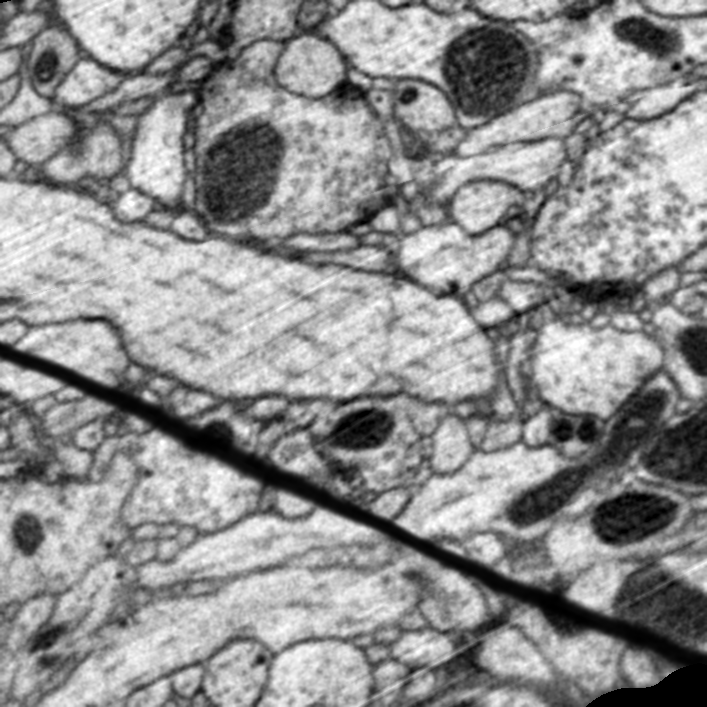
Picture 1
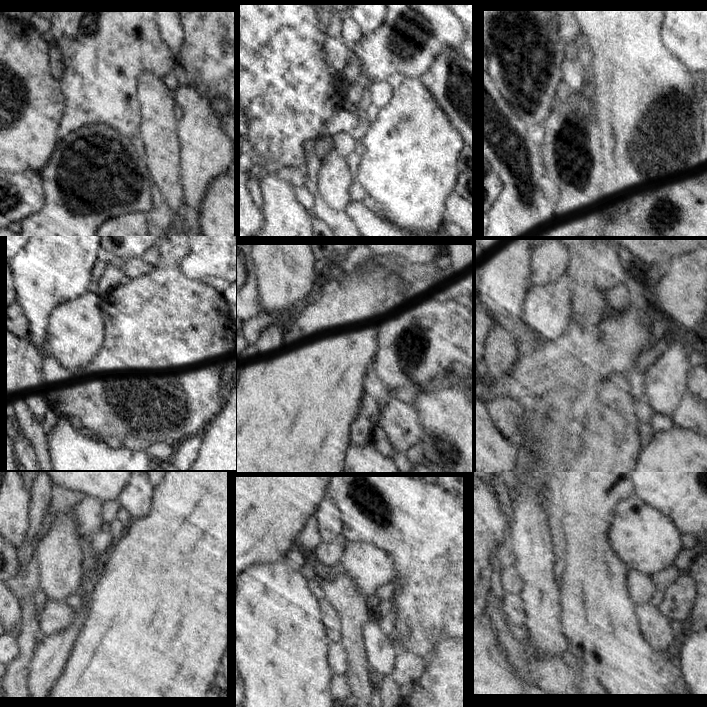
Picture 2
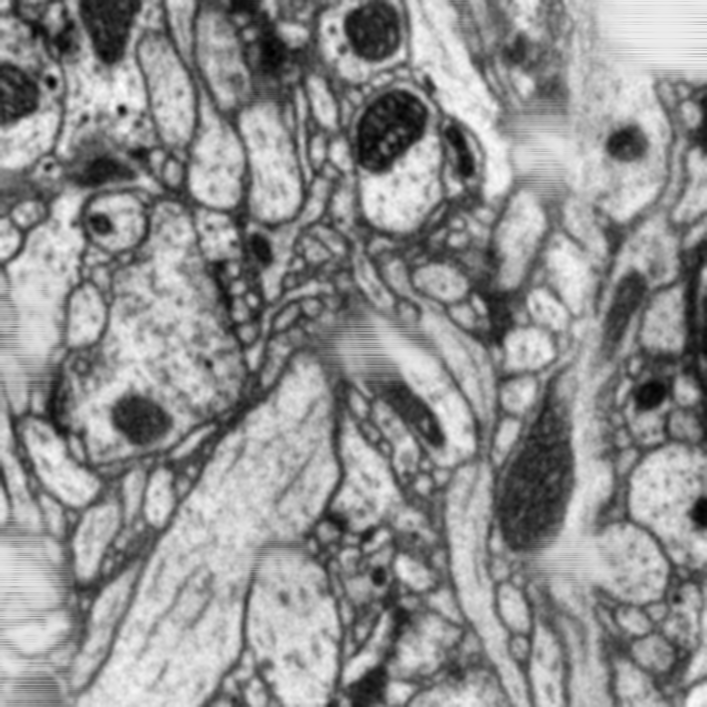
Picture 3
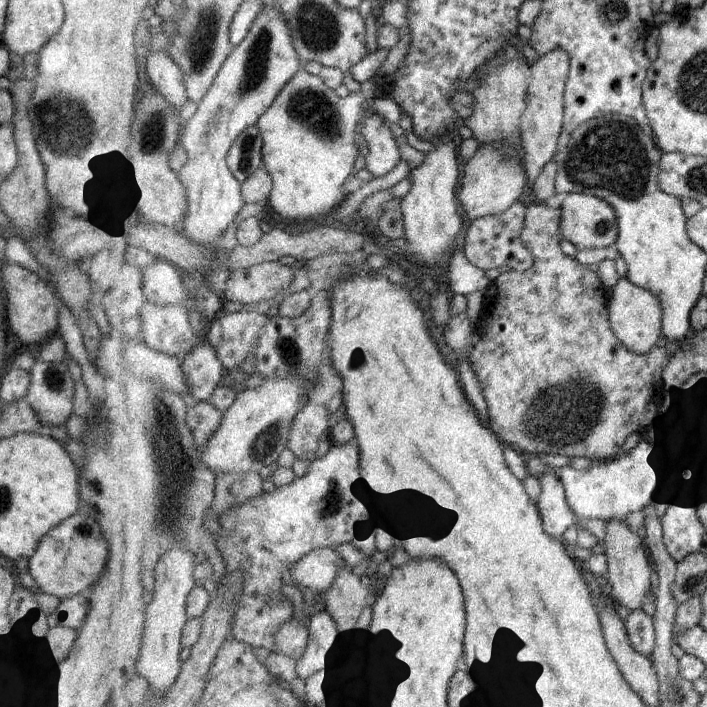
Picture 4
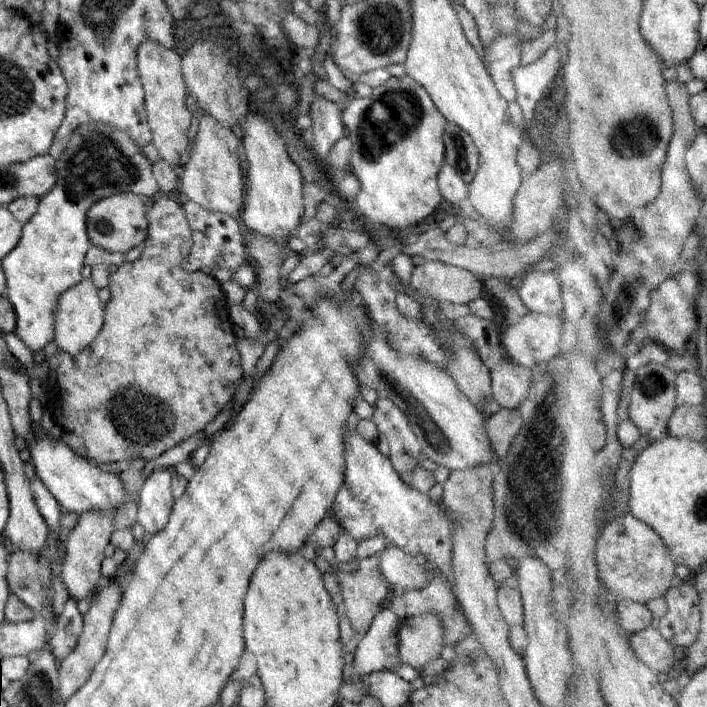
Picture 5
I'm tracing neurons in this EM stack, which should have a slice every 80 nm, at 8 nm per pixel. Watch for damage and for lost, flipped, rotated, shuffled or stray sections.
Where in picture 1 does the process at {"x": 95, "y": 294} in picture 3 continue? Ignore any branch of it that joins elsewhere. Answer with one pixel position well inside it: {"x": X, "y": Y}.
{"x": 310, "y": 66}

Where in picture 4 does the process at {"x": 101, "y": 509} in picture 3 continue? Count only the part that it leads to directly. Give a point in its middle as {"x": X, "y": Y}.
{"x": 629, "y": 576}

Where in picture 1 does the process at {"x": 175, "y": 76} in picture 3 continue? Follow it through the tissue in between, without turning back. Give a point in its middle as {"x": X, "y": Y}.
{"x": 538, "y": 121}

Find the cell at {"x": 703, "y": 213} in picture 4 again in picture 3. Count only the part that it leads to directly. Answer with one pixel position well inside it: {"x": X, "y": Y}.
{"x": 2, "y": 240}

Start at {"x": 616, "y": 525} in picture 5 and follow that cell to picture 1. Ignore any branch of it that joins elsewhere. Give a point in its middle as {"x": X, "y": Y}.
{"x": 235, "y": 680}

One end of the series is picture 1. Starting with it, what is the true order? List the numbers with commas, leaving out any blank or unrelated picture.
1, 2, 4, 5, 3

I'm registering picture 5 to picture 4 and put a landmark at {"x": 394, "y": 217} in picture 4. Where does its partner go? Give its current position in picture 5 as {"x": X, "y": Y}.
{"x": 312, "y": 217}

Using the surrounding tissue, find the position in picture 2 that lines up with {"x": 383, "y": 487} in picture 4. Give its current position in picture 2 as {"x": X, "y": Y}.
{"x": 310, "y": 482}

